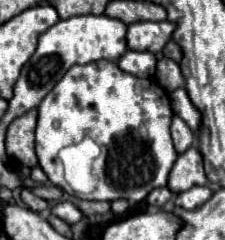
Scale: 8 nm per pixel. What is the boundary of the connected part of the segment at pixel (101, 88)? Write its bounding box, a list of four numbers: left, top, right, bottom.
[36,60,178,204]

